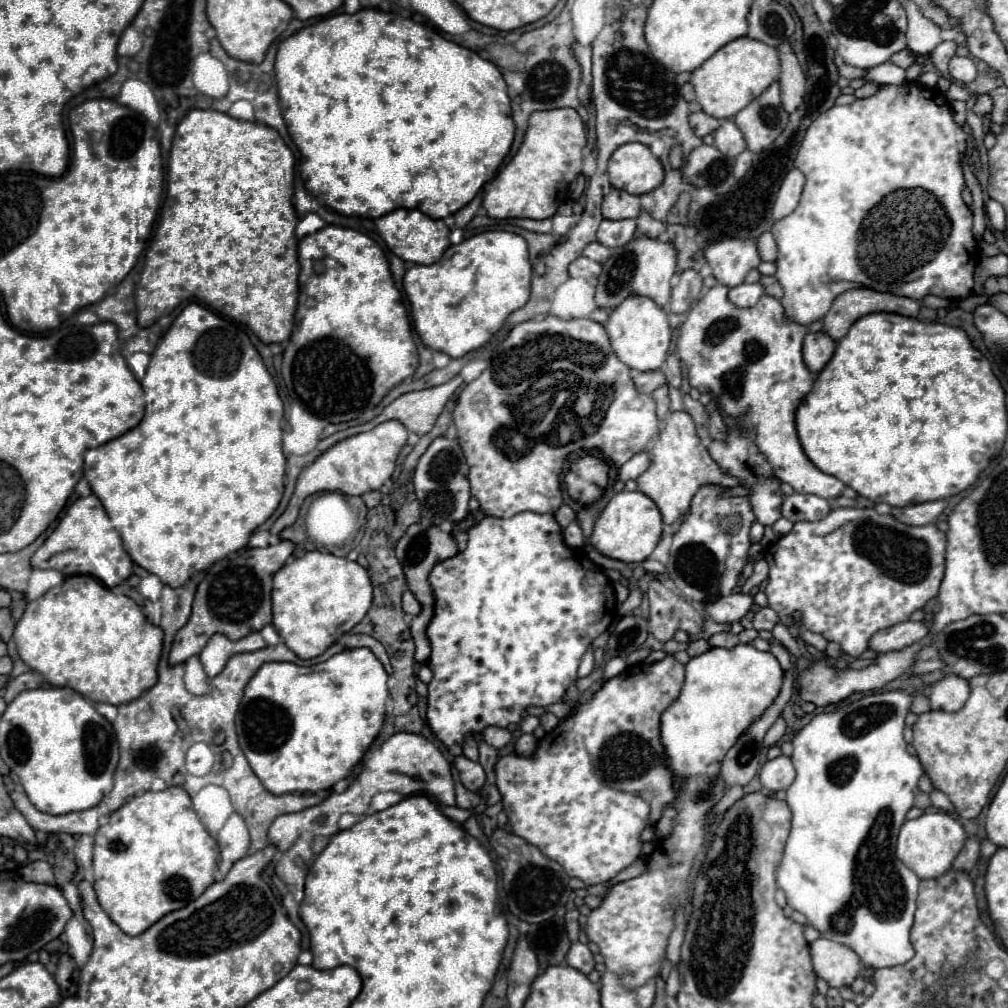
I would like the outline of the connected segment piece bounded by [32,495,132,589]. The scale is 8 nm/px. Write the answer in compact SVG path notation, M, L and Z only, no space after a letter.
M88 495L88 497L76 499L76 501L68 507L66 515L60 519L58 527L54 529L54 533L52 533L52 535L44 541L44 545L32 555L32 567L36 567L36 569L58 569L58 571L62 571L62 569L66 569L68 565L76 565L76 573L92 575L92 577L100 579L100 581L102 581L106 587L110 587L110 589L116 587L116 585L120 585L122 581L126 581L126 579L132 575L132 559L130 559L130 555L126 553L118 531L112 527L110 519L108 519L108 515L106 515L106 511L104 511L104 507L102 507L102 503L100 503L100 499L98 499L96 495Z

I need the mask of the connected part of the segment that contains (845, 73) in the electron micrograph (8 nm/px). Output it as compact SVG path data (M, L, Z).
M842 65L842 67L838 67L838 71L840 71L840 77L846 77L846 79L858 79L868 73L868 69L858 69L852 65Z

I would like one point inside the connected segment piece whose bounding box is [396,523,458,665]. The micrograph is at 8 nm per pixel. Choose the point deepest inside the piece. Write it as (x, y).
(419, 550)

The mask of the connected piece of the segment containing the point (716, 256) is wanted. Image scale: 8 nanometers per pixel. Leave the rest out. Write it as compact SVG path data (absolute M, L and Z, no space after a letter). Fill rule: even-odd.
M722 239L708 245L704 255L716 281L726 287L744 283L748 271L760 265L756 239Z

